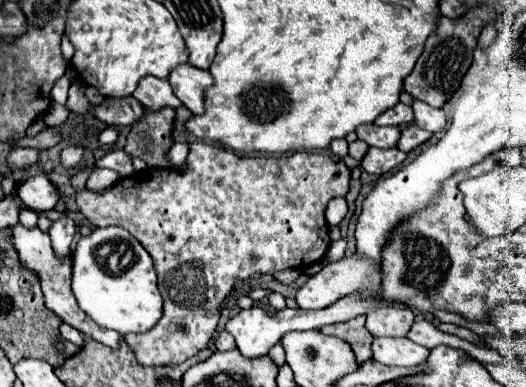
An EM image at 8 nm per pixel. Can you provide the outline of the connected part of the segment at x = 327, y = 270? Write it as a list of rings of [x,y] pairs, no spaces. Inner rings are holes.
[[[351,256],[351,258],[343,258],[339,262],[331,262],[325,264],[323,270],[319,270],[317,274],[313,274],[299,290],[297,290],[297,306],[299,308],[325,308],[333,302],[337,302],[339,298],[359,290],[359,288],[367,288],[367,284],[375,284],[375,288],[379,288],[381,292],[381,284],[379,284],[379,276],[381,270],[379,268],[371,268],[371,264],[367,264],[367,260],[359,260],[359,256]]]

